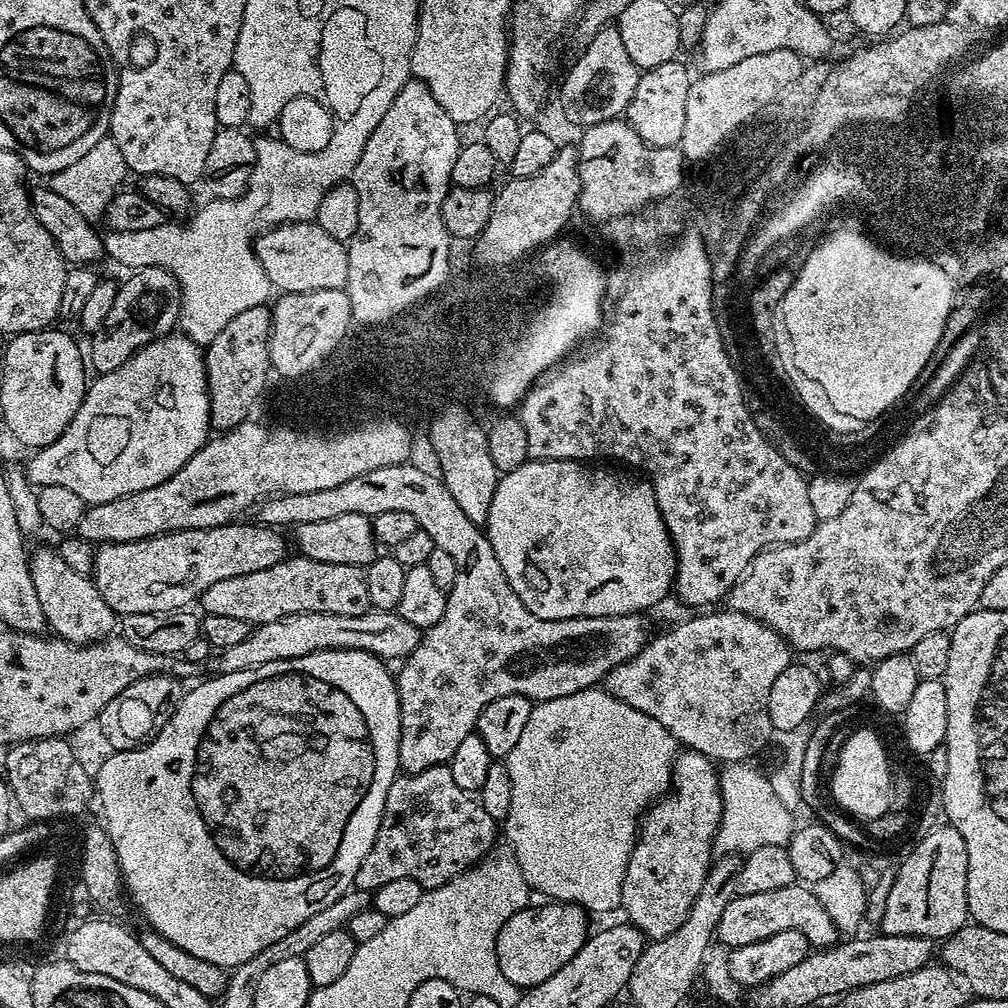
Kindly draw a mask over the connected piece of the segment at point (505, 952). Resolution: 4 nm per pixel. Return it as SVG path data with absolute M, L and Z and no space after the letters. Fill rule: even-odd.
M540 902L535 906L523 908L514 918L502 926L496 943L496 957L502 974L521 990L527 990L545 982L552 974L570 962L584 941L590 935L588 929L589 913L579 904L571 902Z

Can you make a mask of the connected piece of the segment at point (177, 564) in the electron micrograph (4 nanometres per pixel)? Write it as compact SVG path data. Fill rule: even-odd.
M233 522L213 528L195 528L181 532L167 532L154 538L121 544L102 544L96 548L94 579L96 589L106 598L106 606L115 610L117 617L151 612L178 612L195 605L201 594L210 590L214 582L238 578L242 574L254 574L266 570L289 555L283 531L255 522Z

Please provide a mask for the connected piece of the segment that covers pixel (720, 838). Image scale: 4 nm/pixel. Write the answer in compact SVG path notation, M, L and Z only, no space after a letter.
M748 762L738 764L724 764L719 769L720 793L724 803L724 813L720 819L720 828L716 831L714 848L720 854L747 854L758 850L758 846L787 845L794 831L794 813L782 806L781 799L774 794L773 787L767 775L760 776L760 772Z

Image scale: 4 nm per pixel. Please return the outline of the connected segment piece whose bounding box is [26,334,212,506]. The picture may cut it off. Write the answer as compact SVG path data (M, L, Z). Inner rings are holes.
M169 334L135 352L118 370L97 375L97 380L87 385L80 409L67 430L53 444L39 449L26 466L29 482L33 486L66 486L66 490L74 490L85 505L91 506L114 502L114 498L138 490L150 490L150 486L158 486L178 474L210 439L212 419L204 353L205 349L189 336Z

